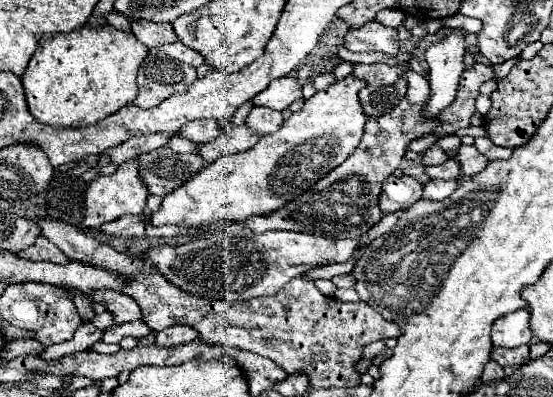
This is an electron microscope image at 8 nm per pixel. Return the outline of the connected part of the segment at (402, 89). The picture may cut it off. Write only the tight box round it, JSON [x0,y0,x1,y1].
[352,64,406,118]

